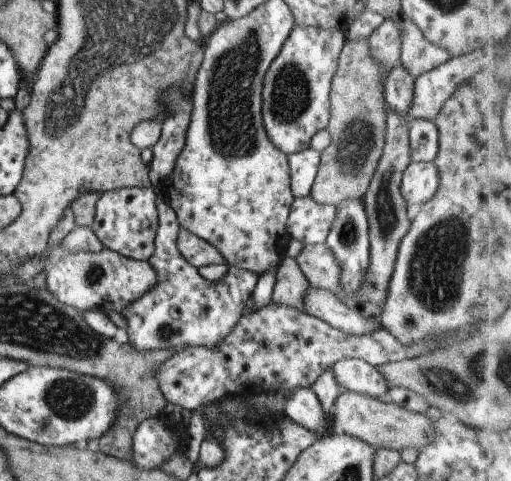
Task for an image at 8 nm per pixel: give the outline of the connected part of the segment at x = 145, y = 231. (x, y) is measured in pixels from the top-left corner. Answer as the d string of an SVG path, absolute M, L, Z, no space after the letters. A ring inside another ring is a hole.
M117 188L100 193L96 201L91 229L97 234L105 249L132 260L147 262L155 249L158 228L156 191L151 188Z

